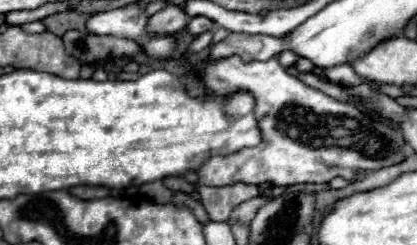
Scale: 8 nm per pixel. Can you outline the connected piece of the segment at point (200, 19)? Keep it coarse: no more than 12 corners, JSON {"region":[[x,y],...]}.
{"region":[[195,16],[187,30],[193,36],[209,32],[215,22],[205,16]]}

